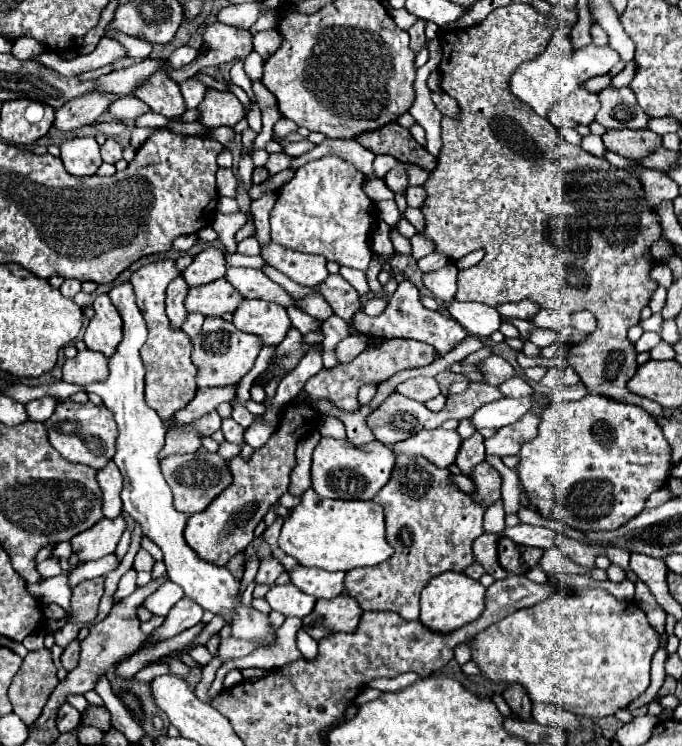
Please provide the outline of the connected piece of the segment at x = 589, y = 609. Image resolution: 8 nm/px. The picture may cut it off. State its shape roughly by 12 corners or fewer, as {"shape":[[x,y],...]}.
{"shape":[[557,590],[471,660],[533,702],[605,718],[649,686],[637,602]]}

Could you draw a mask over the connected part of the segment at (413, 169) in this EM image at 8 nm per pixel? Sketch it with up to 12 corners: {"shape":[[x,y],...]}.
{"shape":[[403,164],[411,186],[423,186],[427,170],[421,166]]}

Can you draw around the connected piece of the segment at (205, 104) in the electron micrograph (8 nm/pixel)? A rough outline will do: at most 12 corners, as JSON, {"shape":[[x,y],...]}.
{"shape":[[207,90],[197,122],[207,130],[235,126],[245,108],[235,94]]}

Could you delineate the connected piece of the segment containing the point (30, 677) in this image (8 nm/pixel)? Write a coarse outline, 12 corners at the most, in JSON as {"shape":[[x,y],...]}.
{"shape":[[49,649],[29,652],[9,686],[27,726],[57,682]]}

